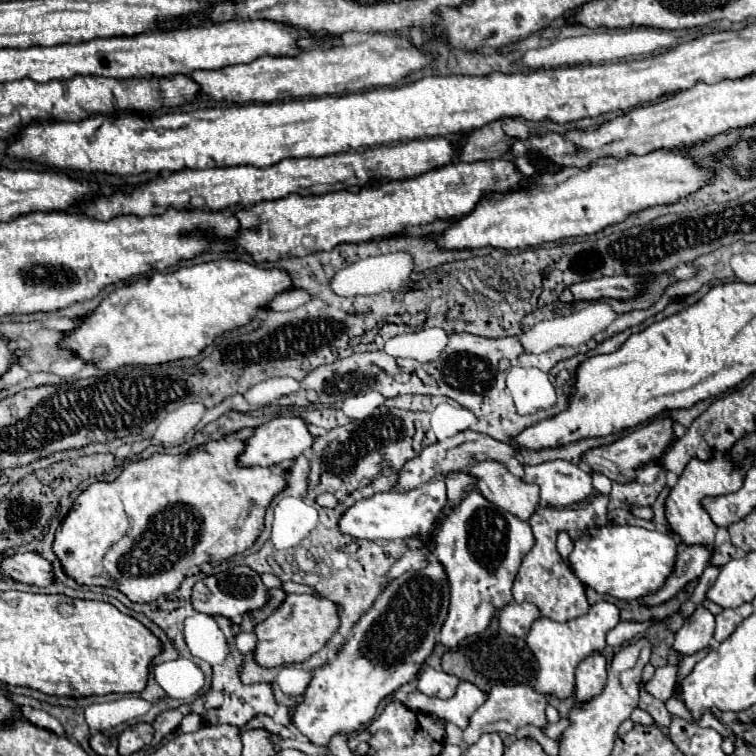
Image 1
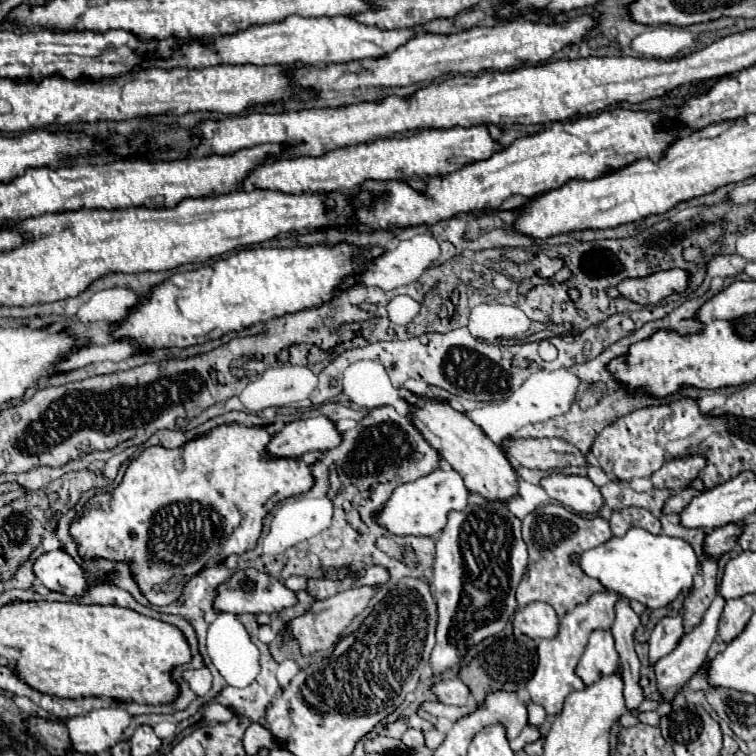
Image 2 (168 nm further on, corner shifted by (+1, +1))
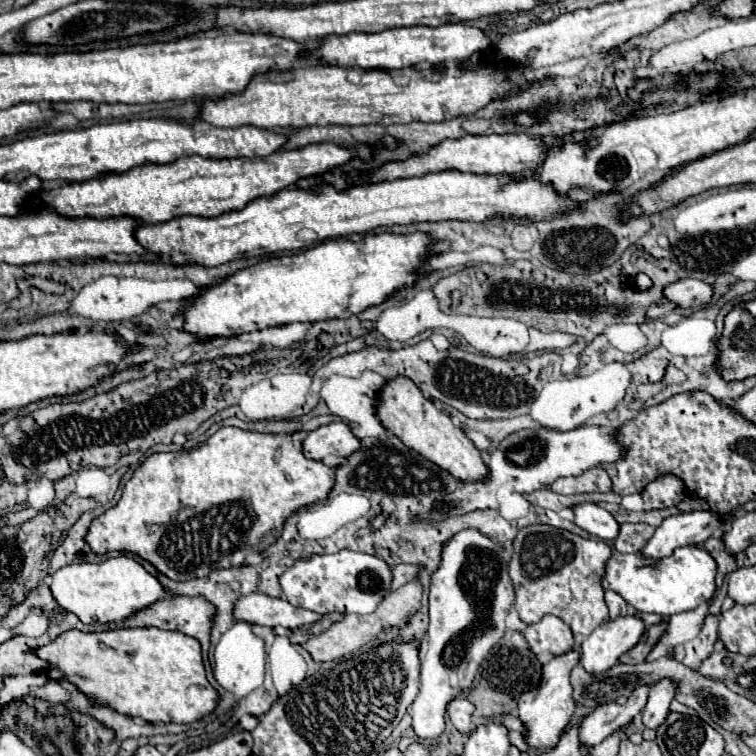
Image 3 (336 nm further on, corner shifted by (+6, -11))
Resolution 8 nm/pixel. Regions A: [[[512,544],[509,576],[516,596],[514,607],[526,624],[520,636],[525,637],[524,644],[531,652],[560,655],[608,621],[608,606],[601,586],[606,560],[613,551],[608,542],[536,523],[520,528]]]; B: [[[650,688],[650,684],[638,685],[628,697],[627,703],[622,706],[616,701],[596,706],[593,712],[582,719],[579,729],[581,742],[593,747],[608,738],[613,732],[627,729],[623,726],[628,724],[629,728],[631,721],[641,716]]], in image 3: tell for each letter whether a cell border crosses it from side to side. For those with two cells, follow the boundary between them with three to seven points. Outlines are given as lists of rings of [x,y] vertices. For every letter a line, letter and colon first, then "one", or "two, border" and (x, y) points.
A: two, border (526, 625), (536, 621), (543, 615), (556, 615), (577, 639)
B: one

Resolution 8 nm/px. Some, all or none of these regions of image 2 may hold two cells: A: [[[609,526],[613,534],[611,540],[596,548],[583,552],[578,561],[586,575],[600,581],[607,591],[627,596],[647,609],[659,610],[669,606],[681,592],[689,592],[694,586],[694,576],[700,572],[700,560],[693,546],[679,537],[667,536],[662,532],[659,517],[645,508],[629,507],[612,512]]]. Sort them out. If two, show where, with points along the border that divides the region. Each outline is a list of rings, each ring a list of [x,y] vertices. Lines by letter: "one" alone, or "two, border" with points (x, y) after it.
A: two, border (661, 533), (654, 534), (643, 527), (635, 526), (623, 536), (613, 537)

